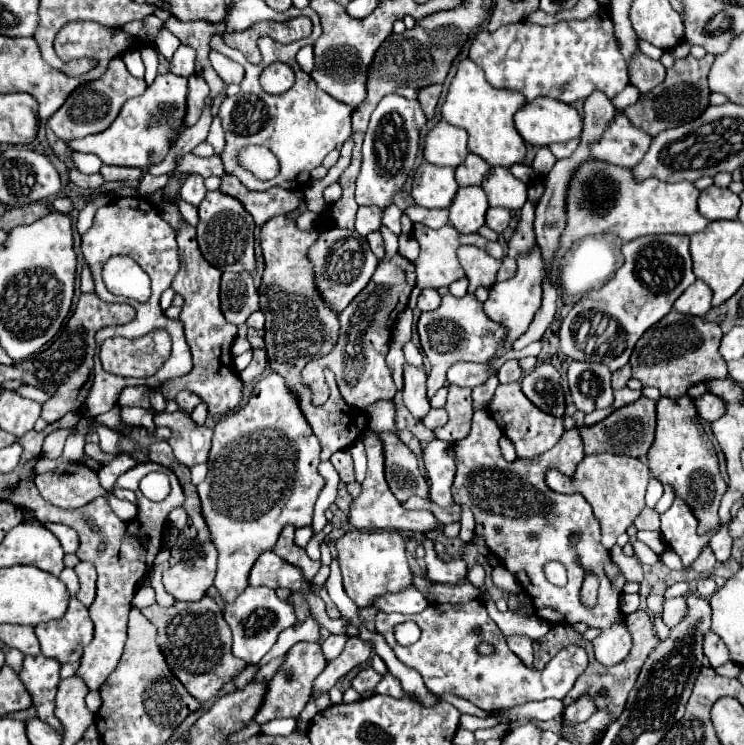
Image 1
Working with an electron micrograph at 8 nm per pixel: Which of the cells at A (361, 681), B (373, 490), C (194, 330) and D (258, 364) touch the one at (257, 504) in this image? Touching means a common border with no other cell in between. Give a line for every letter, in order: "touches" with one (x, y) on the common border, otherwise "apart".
A: apart
B: apart
C: touches (230, 411)
D: touches (260, 377)

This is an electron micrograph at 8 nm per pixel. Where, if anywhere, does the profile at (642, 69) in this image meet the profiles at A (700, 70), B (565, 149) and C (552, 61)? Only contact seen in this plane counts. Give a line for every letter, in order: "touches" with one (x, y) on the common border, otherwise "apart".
A: touches (659, 84)
B: apart
C: touches (627, 72)

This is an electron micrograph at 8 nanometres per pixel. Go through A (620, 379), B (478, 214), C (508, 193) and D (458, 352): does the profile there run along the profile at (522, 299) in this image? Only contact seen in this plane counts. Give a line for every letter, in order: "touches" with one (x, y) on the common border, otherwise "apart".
A: apart
B: apart
C: apart
D: touches (496, 322)

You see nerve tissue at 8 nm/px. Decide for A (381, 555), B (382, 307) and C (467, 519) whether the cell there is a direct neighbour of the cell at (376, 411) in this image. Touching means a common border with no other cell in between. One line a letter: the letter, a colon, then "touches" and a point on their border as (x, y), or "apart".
A: apart
B: touches (376, 401)
C: apart

